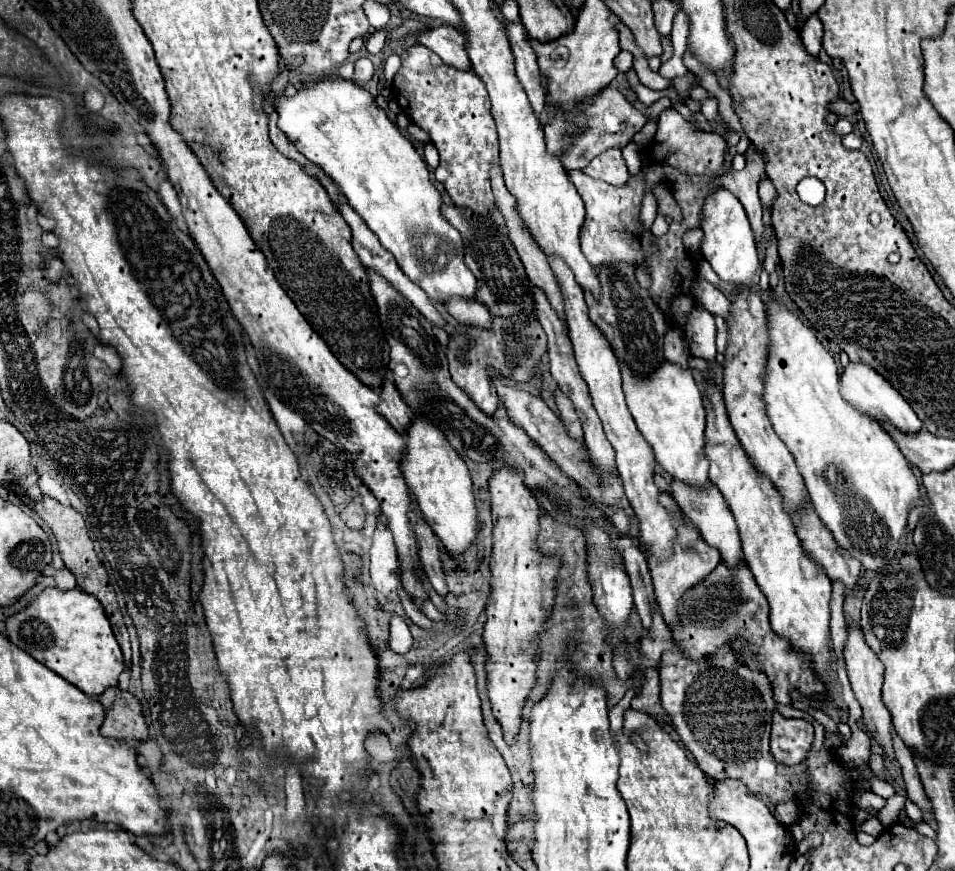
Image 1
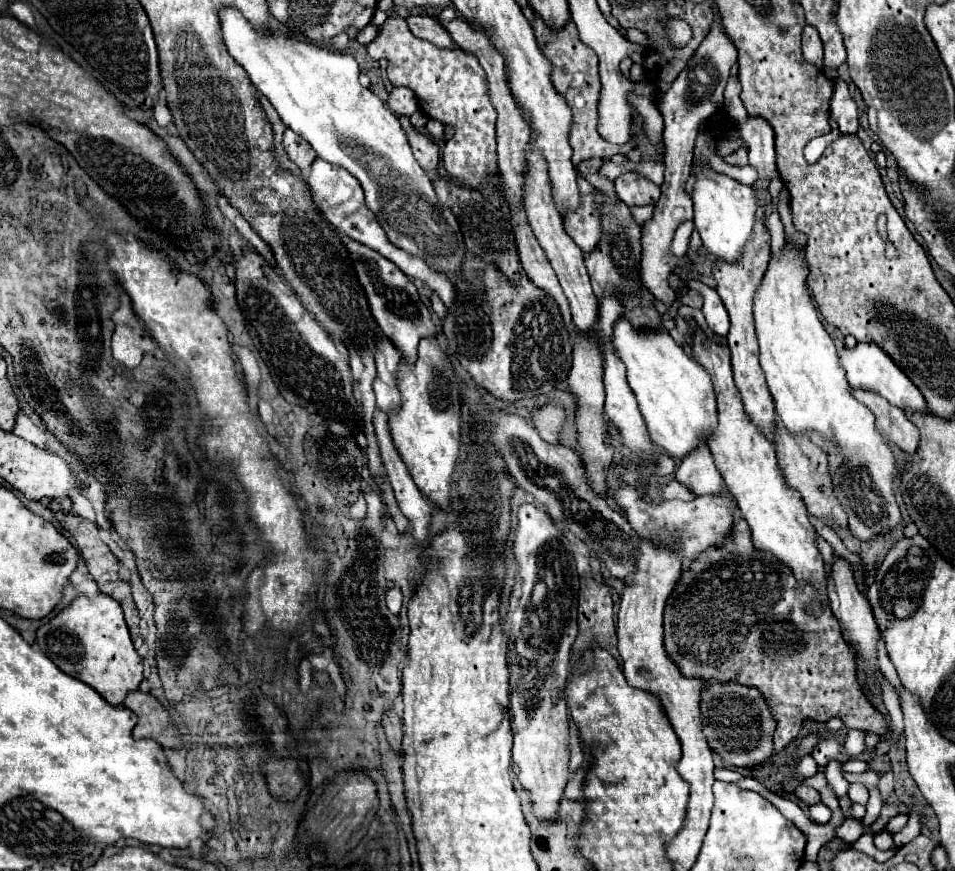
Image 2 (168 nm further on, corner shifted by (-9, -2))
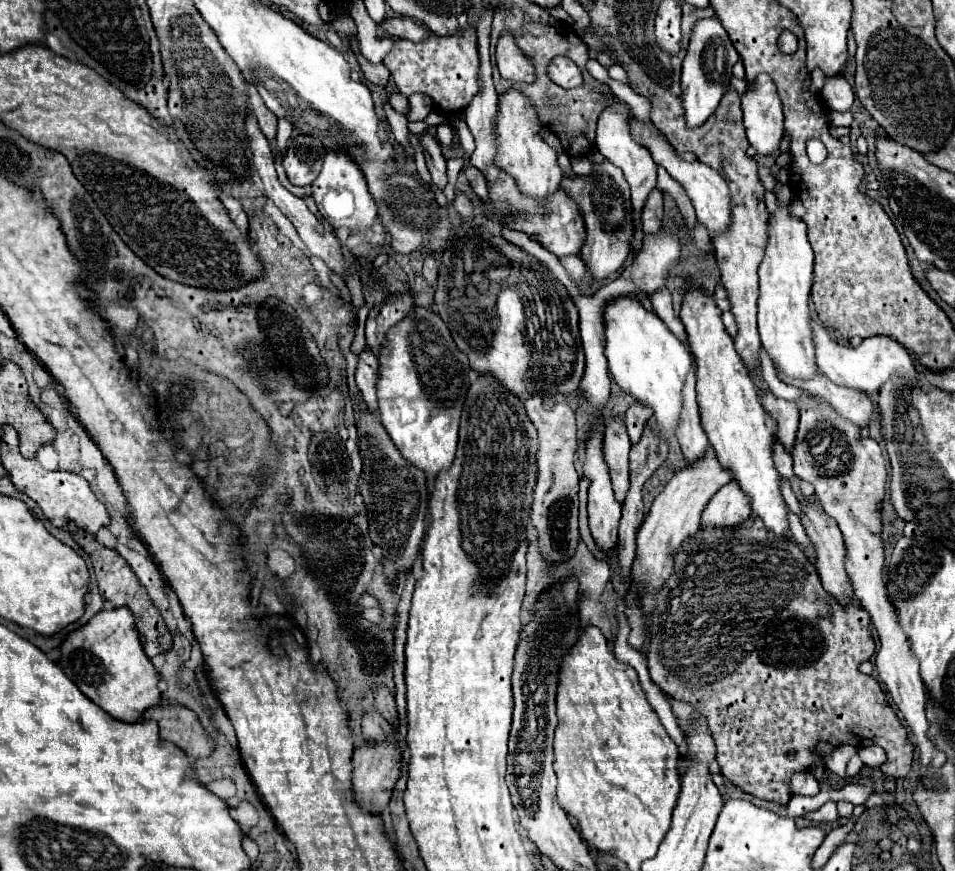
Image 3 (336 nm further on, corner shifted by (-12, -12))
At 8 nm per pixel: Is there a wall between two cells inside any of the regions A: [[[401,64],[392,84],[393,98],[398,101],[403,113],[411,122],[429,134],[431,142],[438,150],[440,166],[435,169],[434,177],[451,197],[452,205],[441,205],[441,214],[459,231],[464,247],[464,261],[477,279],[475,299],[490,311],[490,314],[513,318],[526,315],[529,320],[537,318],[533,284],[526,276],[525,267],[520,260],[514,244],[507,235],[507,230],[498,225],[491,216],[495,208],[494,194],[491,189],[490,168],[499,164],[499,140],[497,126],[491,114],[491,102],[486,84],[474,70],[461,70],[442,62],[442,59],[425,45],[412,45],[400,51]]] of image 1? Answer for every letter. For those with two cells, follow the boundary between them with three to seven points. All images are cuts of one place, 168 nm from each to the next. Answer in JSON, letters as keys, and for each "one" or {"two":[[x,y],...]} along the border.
{"A":{"two":[[452,204],[467,207],[479,214],[490,216]]}}

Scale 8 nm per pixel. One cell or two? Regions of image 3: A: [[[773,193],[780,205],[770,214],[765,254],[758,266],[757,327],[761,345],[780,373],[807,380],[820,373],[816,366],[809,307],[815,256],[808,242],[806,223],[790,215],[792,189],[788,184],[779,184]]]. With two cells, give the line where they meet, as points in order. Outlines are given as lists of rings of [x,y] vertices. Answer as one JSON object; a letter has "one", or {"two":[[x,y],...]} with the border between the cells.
{"A":"one"}

